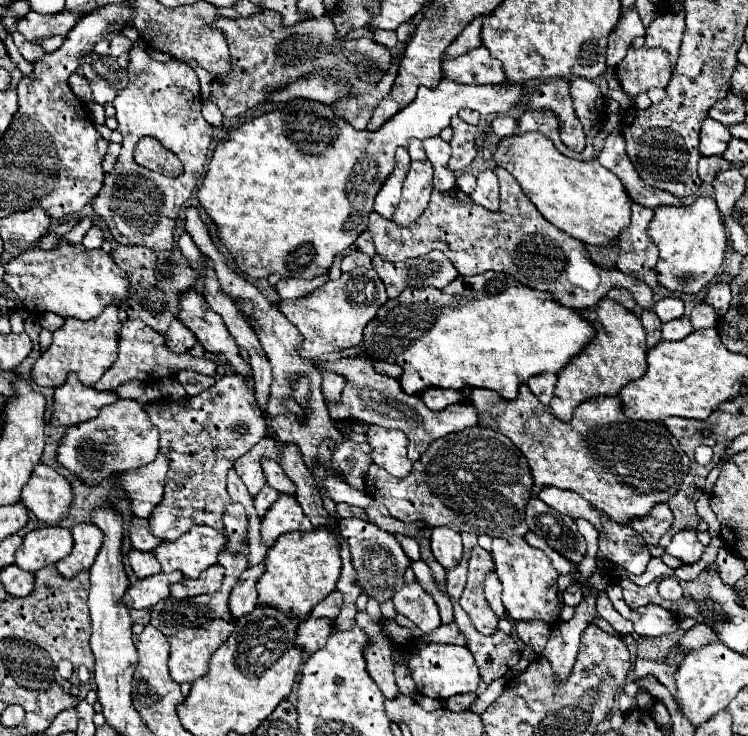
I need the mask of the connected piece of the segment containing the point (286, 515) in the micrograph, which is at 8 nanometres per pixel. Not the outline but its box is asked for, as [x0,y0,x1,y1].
[261,494,313,546]

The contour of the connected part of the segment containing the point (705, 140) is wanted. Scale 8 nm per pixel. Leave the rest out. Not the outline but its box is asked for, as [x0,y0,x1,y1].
[699,118,731,156]

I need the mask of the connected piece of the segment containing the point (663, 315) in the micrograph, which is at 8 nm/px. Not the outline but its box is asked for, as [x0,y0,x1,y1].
[655,298,683,322]

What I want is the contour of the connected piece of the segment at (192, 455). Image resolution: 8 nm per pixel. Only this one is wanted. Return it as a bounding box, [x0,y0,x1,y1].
[143,374,265,540]

